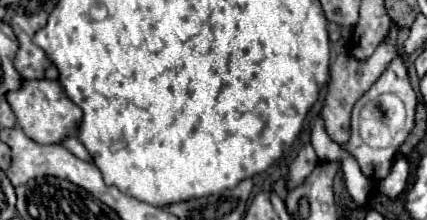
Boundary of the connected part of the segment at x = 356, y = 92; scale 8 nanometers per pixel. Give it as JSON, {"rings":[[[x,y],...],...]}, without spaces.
{"rings":[[[382,43],[374,55],[368,61],[356,61],[350,55],[336,55],[336,59],[330,65],[330,81],[328,81],[328,107],[324,101],[322,107],[322,115],[324,115],[324,123],[326,123],[326,131],[332,137],[332,141],[336,143],[348,143],[350,139],[350,113],[354,103],[370,89],[370,85],[380,77],[380,73],[386,69],[386,65],[392,61],[392,57],[396,55],[396,51],[400,53],[402,49]]]}

